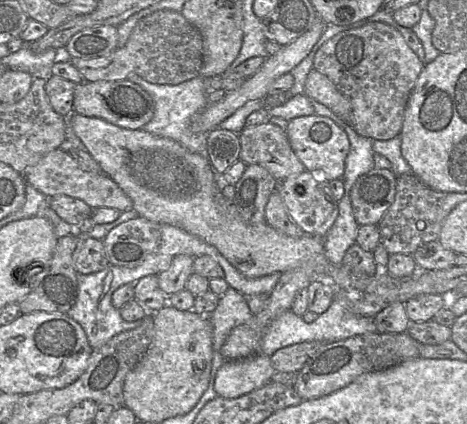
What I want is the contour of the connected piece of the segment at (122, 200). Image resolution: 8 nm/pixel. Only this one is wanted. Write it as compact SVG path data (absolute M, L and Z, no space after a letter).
M61 148L46 154L36 165L29 167L24 176L26 183L47 198L57 195L70 196L85 202L93 210L100 207L114 208L121 212L132 210L132 200L106 174L84 171L78 163Z

